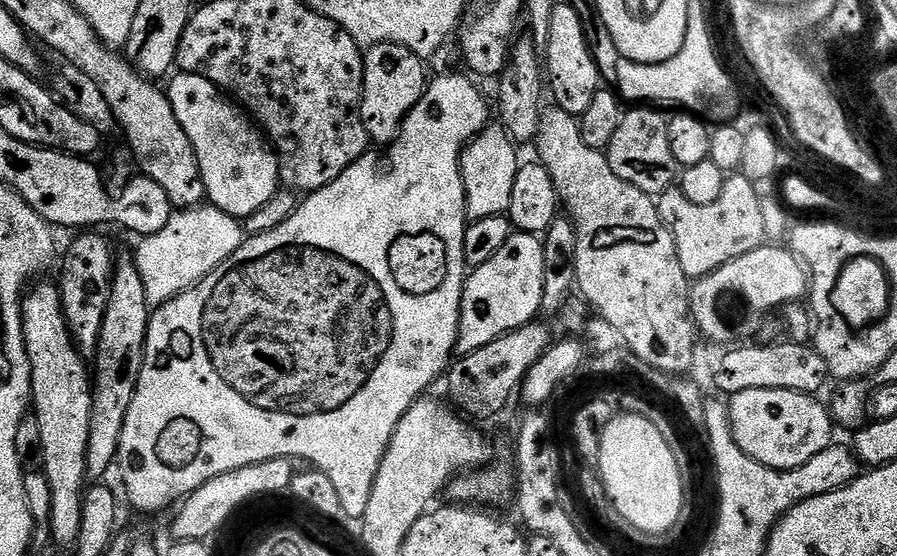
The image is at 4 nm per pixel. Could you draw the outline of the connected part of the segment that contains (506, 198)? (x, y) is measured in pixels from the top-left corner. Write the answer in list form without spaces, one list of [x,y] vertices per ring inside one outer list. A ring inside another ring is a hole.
[[[489,126],[469,140],[460,154],[460,177],[464,179],[464,196],[468,199],[466,216],[469,221],[503,216],[510,206],[510,190],[518,167],[517,145],[499,126]]]

